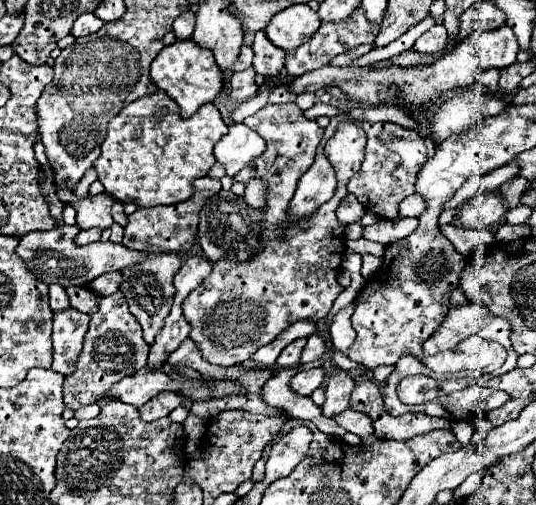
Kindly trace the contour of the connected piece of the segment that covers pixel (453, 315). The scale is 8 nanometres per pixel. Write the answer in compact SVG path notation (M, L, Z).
M466 301L464 305L456 305L456 307L450 307L448 309L448 315L444 317L444 323L440 323L440 327L432 333L432 337L424 343L424 351L430 351L428 355L434 355L434 353L440 353L444 349L452 349L456 347L462 339L466 337L474 337L480 333L482 337L480 339L486 339L486 341L496 341L500 343L502 347L506 347L508 351L508 359L506 363L500 367L500 373L508 373L512 369L516 369L516 359L518 359L518 353L512 349L512 343L510 343L510 323L502 317L494 317L488 309L484 309L484 305L480 301Z

